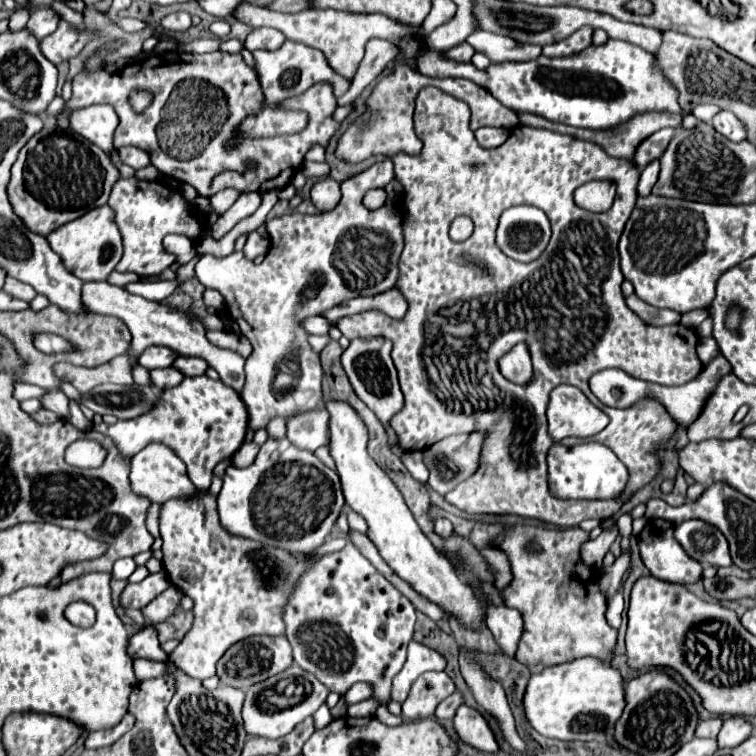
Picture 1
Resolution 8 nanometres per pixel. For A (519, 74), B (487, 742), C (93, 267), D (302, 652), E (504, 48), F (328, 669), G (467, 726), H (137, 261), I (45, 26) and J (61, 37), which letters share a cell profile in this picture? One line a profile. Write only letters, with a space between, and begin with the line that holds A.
A
B G
C
D F
E
H
I
J

